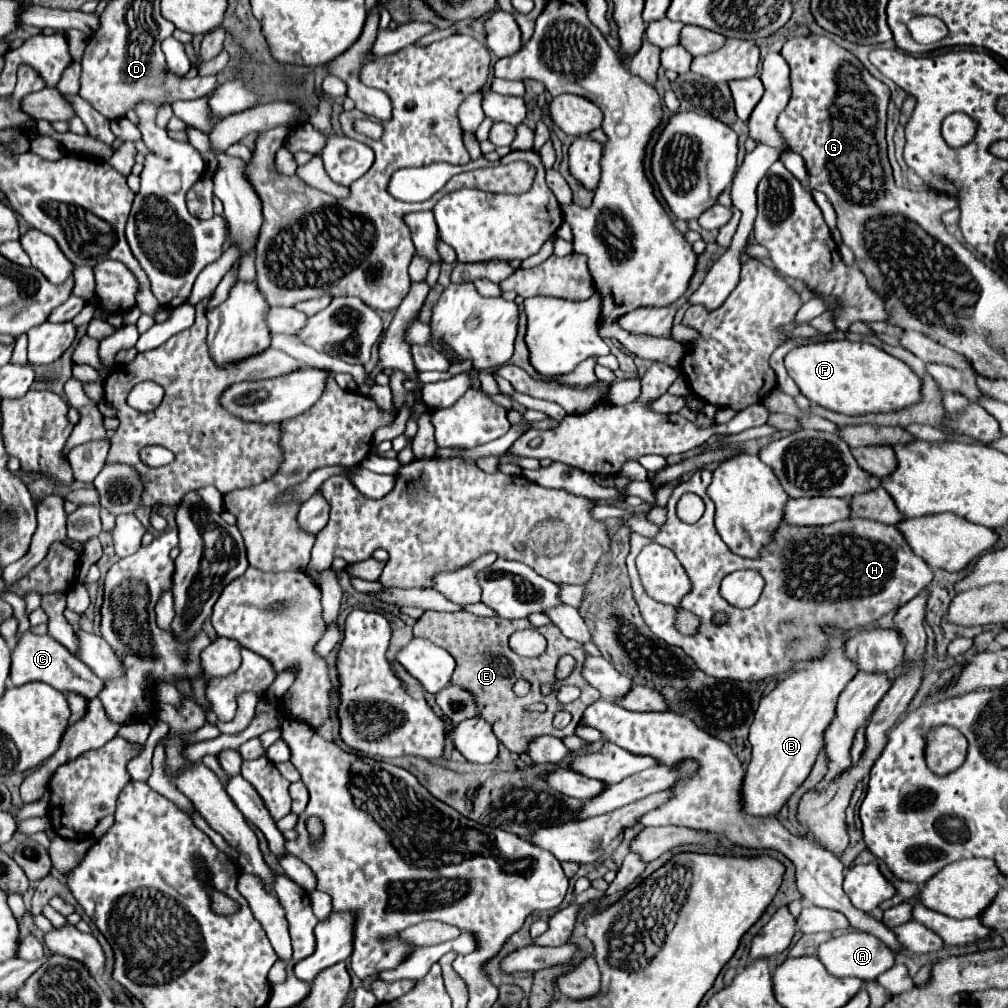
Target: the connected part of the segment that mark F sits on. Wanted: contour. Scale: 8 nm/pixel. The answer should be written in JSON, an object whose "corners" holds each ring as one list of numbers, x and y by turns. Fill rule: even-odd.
{"corners":[[847,339,809,343,793,349,785,357,785,367,811,403,851,417,901,411,921,399,921,379,911,367,871,343,853,343]]}

